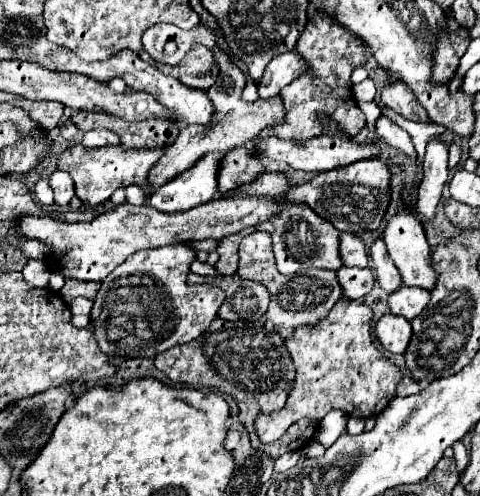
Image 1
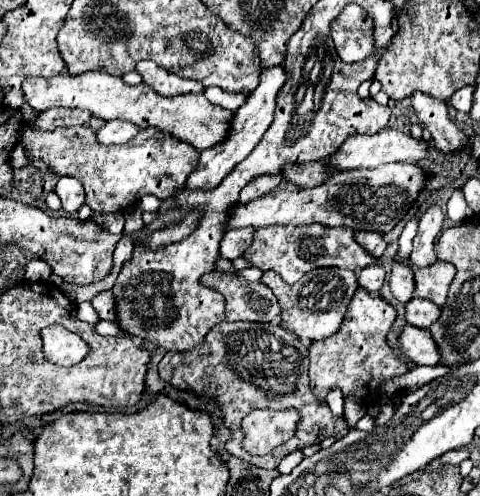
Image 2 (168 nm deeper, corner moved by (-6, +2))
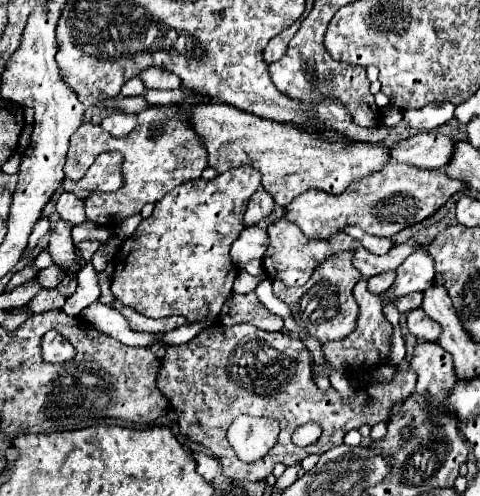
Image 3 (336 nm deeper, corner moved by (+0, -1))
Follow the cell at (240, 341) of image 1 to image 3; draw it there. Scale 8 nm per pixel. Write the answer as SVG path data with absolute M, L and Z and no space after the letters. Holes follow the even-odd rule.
M211 324L203 328L191 342L183 346L167 346L167 354L157 376L157 388L169 400L179 416L181 434L203 444L221 462L223 474L233 480L265 480L277 462L291 466L307 454L323 454L333 446L343 444L349 430L361 424L387 422L397 402L405 402L415 390L415 374L407 362L399 364L395 378L387 384L365 386L351 402L341 402L335 390L321 392L313 380L313 360L299 338L265 332L249 324L225 326ZM239 414L271 416L281 420L281 446L275 446L257 462L241 462L227 442L227 428ZM315 422L323 434L313 446L293 446L291 434L297 426Z

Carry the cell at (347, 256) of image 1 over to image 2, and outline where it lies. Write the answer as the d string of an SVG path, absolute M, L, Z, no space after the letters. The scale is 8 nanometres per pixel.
M355 231L355 239L361 247L365 247L367 253L371 253L373 257L381 257L387 243L383 241L383 237L379 233L371 233L371 231Z

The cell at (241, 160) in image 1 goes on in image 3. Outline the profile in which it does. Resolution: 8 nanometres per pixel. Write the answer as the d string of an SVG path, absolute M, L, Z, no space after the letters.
M257 190L257 194L253 194L253 198L249 198L249 202L247 202L245 226L253 226L261 218L269 216L271 210L273 210L273 198L269 194L265 194L265 190Z

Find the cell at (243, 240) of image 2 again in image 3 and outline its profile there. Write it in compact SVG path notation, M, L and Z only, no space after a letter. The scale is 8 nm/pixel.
M247 226L241 230L239 238L231 246L231 260L235 266L243 266L253 258L263 258L265 248L269 244L267 232L257 226Z

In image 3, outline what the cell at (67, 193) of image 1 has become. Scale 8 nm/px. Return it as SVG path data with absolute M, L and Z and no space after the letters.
M63 190L57 200L57 214L74 226L78 225L79 222L85 220L85 202L77 198L75 194Z

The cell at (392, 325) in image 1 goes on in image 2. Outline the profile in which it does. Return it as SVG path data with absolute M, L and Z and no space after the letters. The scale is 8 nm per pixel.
M405 325L399 335L399 347L415 365L439 365L441 361L441 351L431 333L419 327Z

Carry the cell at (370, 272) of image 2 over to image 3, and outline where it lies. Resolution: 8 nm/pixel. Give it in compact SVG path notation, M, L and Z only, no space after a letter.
M385 272L385 274L377 274L375 278L369 278L367 284L369 284L369 292L373 294L381 294L385 292L395 280L395 272Z

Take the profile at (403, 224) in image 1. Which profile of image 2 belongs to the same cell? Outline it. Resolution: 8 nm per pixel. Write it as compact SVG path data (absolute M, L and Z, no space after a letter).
M435 263L435 267L427 267L425 271L415 271L415 297L429 299L435 305L443 307L447 301L449 285L455 277L455 267L451 263Z

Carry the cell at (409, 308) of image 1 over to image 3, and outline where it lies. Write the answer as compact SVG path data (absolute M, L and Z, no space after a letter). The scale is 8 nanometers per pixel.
M421 308L411 310L407 314L407 328L417 340L427 340L427 342L437 342L441 334L441 326L433 322Z

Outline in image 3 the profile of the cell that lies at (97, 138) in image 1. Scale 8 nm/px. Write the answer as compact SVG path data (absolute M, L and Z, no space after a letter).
M111 114L111 116L107 116L103 122L101 122L101 128L105 130L105 132L109 132L111 136L115 136L115 138L123 138L123 136L127 136L133 128L135 128L135 116L129 116L129 114Z

